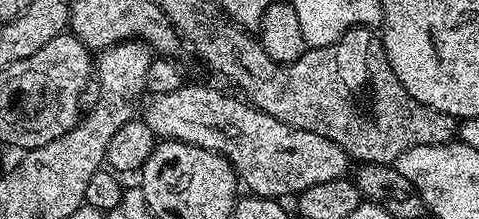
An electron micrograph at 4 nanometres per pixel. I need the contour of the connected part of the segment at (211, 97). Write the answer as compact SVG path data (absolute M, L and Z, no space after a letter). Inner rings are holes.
M187 82L172 93L153 96L151 103L145 104L144 118L148 129L152 129L159 140L175 139L217 151L232 165L241 186L264 199L281 200L282 195L297 197L312 185L343 179L349 174L352 160L340 145L320 134L281 123L276 117L238 99L214 87Z

